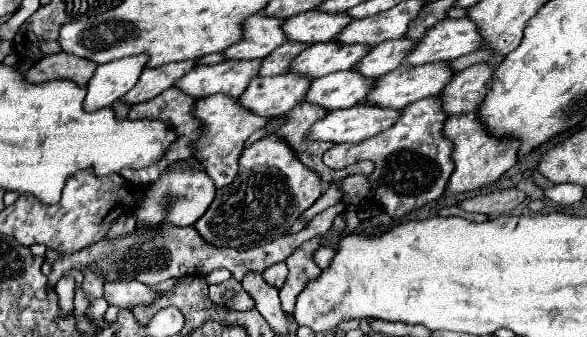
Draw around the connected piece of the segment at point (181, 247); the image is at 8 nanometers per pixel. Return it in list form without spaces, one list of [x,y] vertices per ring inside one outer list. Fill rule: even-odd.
[[[334,205],[328,207],[326,211],[322,211],[320,215],[316,215],[310,221],[310,227],[302,229],[296,235],[284,235],[274,239],[272,243],[248,249],[248,251],[236,251],[236,249],[222,249],[222,247],[214,247],[210,243],[206,243],[204,239],[200,239],[196,227],[176,227],[176,225],[164,225],[164,231],[160,231],[160,235],[152,235],[152,239],[136,239],[136,235],[128,235],[124,239],[118,241],[108,241],[102,239],[82,251],[76,251],[72,255],[64,255],[60,257],[54,265],[52,265],[52,273],[48,277],[50,287],[56,285],[56,281],[70,269],[80,269],[80,267],[92,267],[92,269],[100,269],[106,273],[106,281],[114,281],[114,279],[136,279],[140,283],[146,285],[158,285],[166,279],[172,277],[182,277],[188,271],[202,271],[202,273],[210,273],[216,269],[228,269],[232,273],[234,279],[242,279],[246,271],[258,271],[262,273],[264,269],[268,269],[274,263],[286,261],[304,241],[316,237],[316,235],[324,235],[330,227],[334,217],[344,209],[344,205]]]

